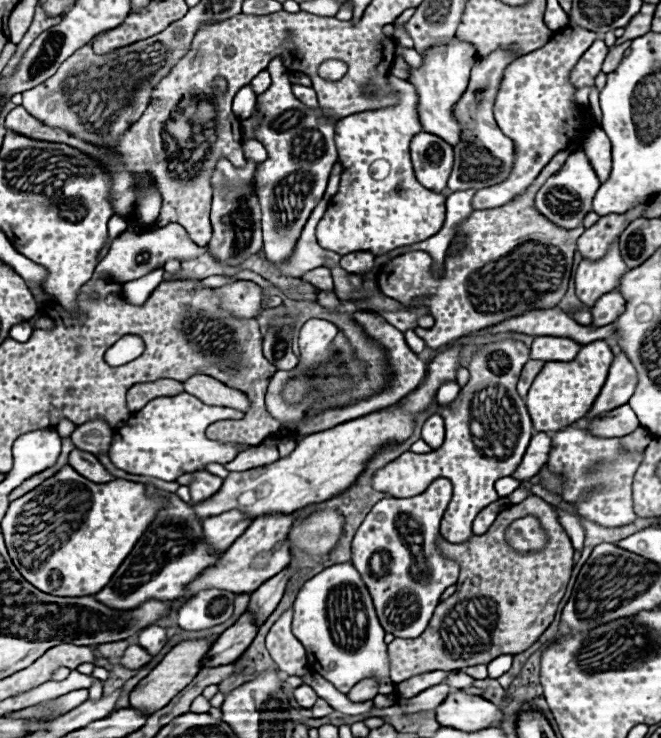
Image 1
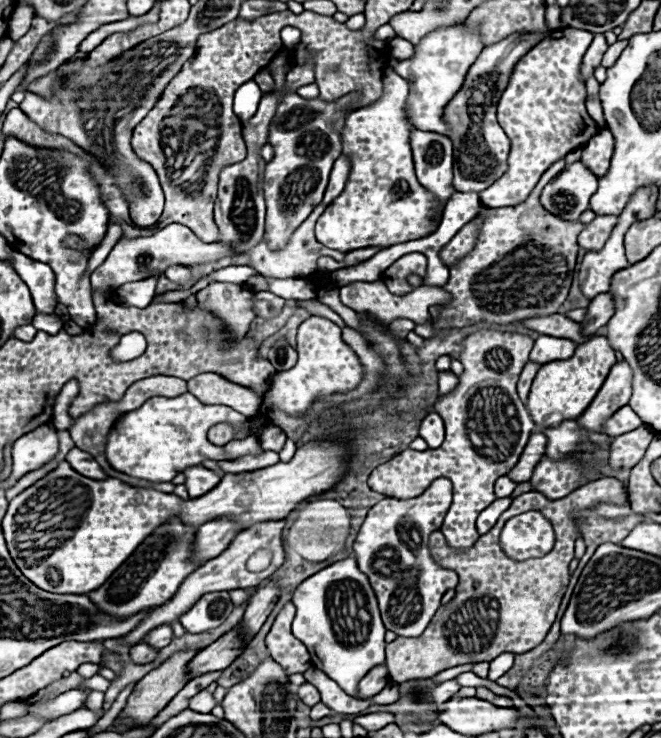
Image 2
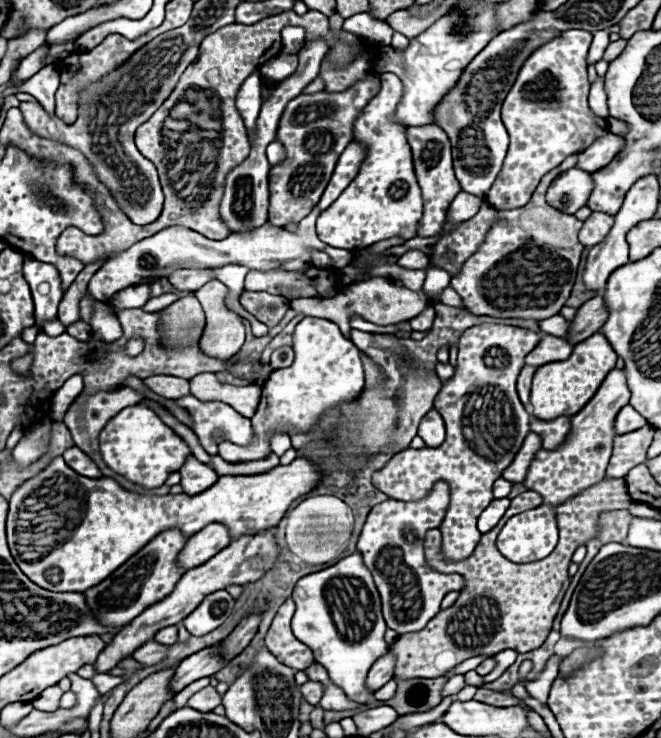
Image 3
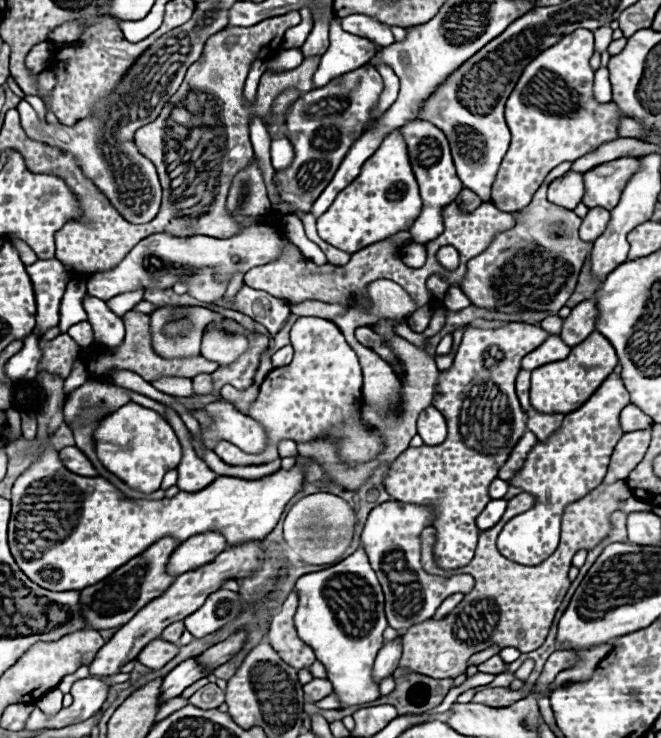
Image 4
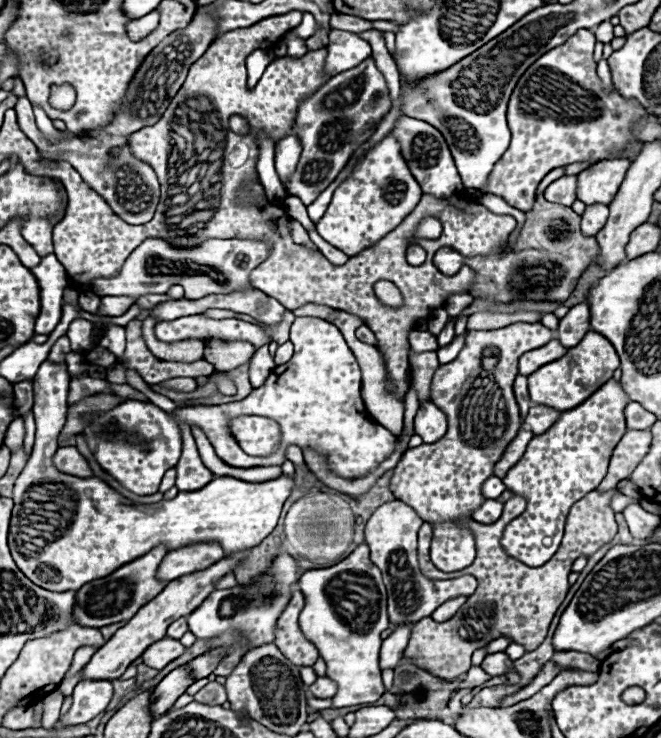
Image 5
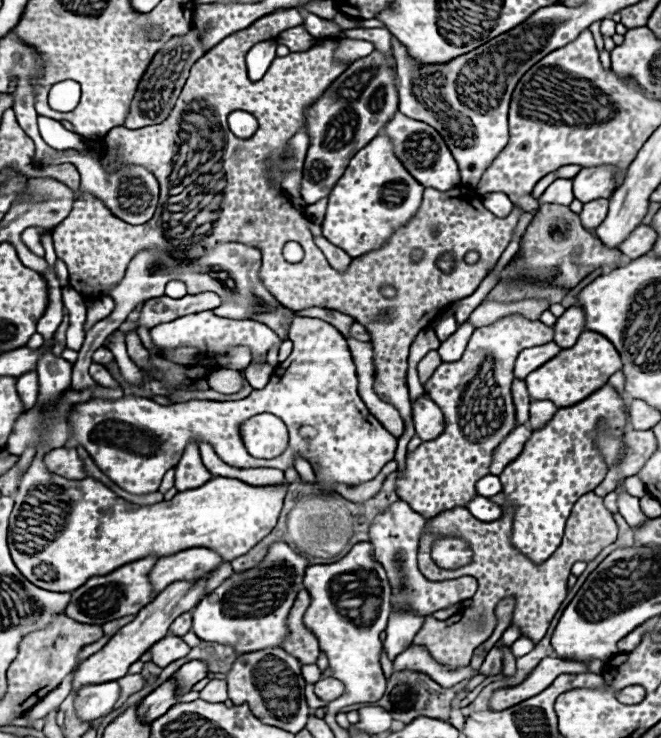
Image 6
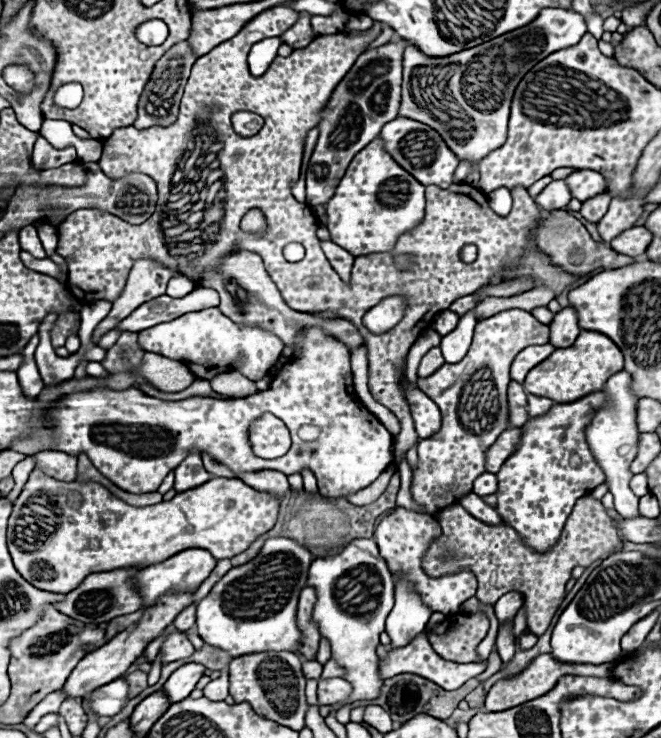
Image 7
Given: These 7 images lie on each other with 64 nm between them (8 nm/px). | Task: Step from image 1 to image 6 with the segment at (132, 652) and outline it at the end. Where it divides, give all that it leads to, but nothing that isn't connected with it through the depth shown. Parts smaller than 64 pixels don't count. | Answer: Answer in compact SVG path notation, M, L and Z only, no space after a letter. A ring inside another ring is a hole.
M164 636L158 644L152 646L152 662L160 668L166 668L170 662L184 658L190 652L190 646L180 636Z

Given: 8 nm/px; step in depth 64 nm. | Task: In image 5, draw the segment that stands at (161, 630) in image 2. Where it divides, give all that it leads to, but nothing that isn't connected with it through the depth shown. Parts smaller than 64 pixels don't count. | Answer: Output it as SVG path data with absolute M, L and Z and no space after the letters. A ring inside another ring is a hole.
M184 616L184 618L178 618L176 622L170 624L166 636L168 636L168 638L174 638L174 640L180 640L186 632L188 632L188 624L186 624L186 616Z

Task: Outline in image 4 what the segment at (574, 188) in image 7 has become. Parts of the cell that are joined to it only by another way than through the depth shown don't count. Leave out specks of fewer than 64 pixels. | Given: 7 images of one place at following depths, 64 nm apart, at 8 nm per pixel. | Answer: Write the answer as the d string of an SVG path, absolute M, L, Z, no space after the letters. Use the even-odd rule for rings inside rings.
M618 158L606 164L600 164L584 172L584 196L582 202L588 208L602 206L606 210L614 208L620 200L622 188L630 176L640 168L640 158Z

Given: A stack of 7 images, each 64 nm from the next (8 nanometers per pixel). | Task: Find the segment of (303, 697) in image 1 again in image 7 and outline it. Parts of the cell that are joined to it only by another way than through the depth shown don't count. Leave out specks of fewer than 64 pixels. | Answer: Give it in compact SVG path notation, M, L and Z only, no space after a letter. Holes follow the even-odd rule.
M328 678L318 682L318 704L330 706L340 700L348 700L352 694L352 686L344 678Z

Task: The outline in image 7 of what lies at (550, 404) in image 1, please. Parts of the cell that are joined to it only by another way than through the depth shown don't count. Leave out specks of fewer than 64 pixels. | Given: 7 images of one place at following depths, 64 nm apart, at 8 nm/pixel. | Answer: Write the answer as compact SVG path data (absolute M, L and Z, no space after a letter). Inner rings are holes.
M582 330L572 346L554 350L546 360L542 360L542 364L534 366L526 376L524 388L536 396L550 396L550 400L554 402L578 400L582 396L602 390L606 380L622 368L624 356L608 336L592 330Z

